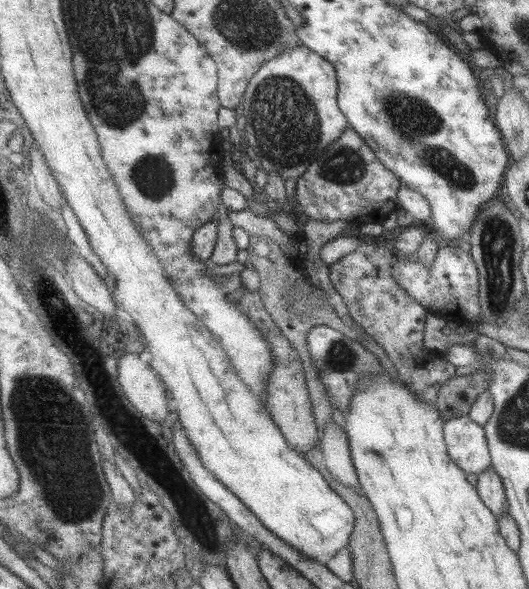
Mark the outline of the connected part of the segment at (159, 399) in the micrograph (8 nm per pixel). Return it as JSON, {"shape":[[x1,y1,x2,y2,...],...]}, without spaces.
{"shape":[[137,354,125,355,125,357,121,357,119,362,119,375,125,395,135,405,138,413,153,422,168,420,168,411,171,409,169,396,160,377,152,371,151,365,143,363]]}

